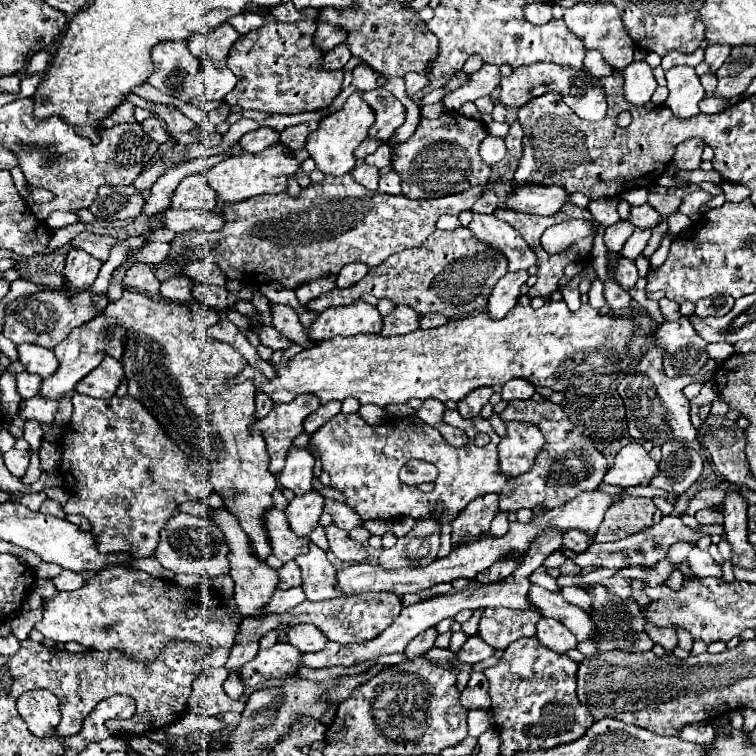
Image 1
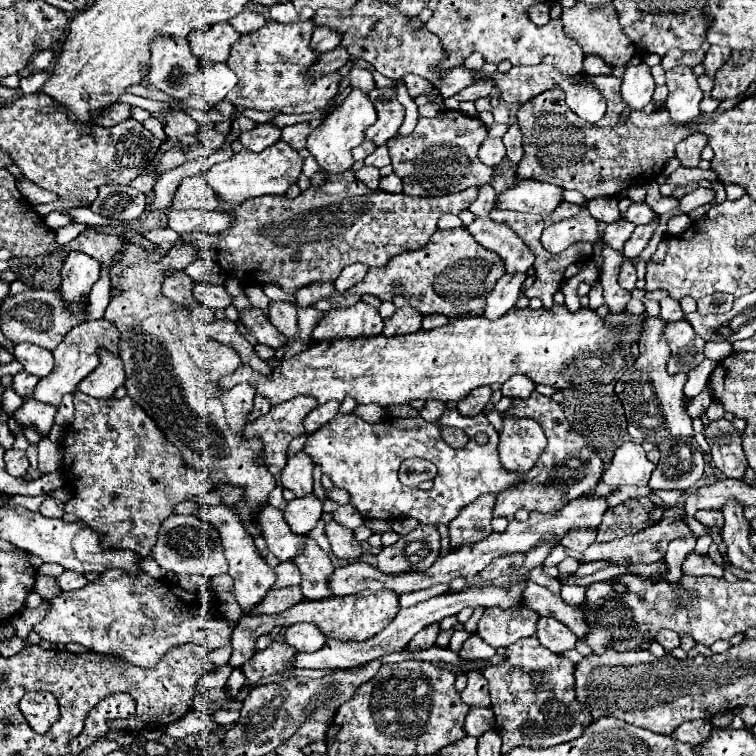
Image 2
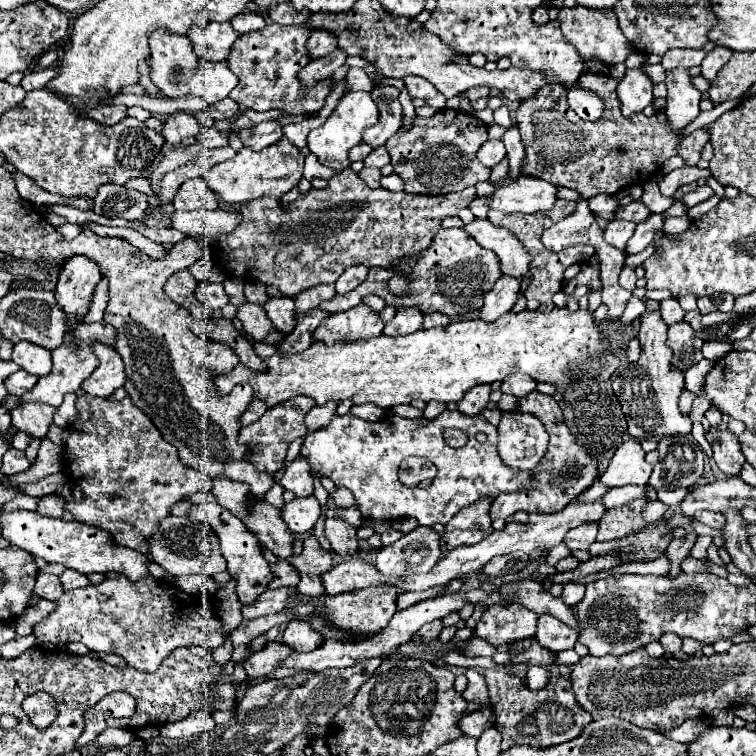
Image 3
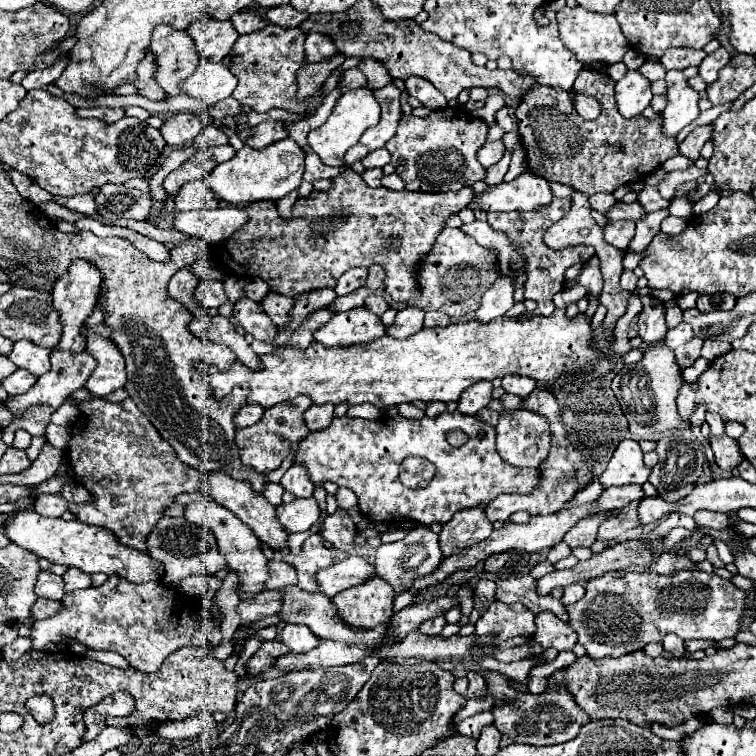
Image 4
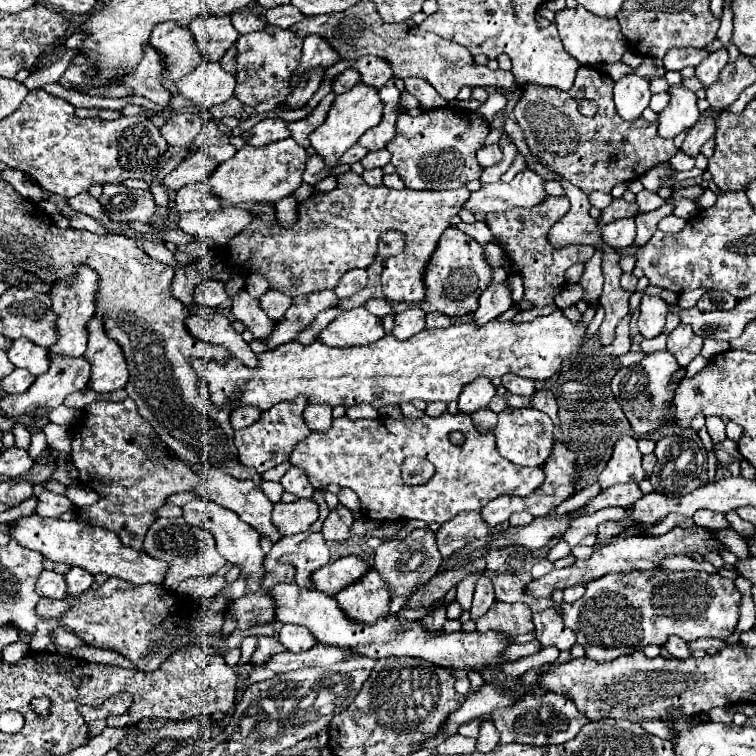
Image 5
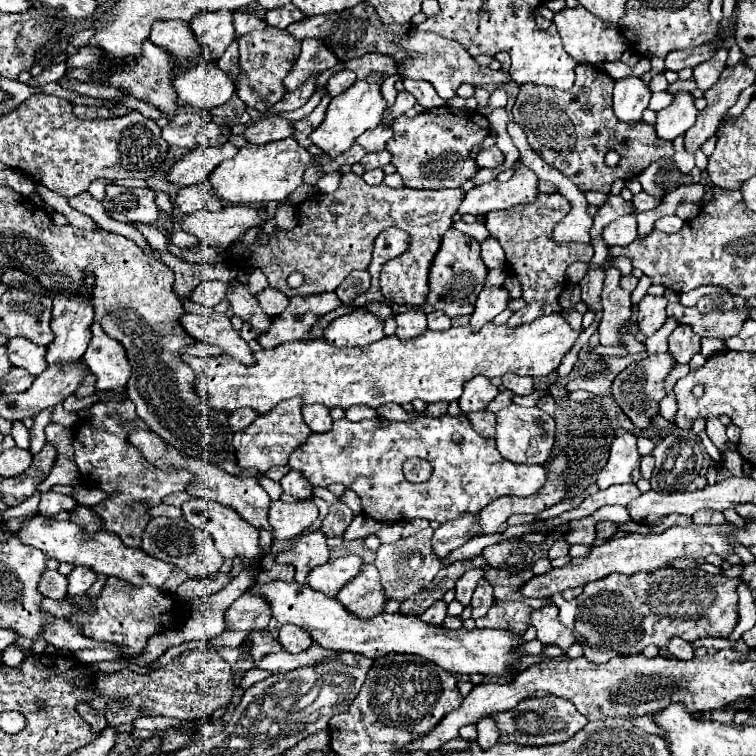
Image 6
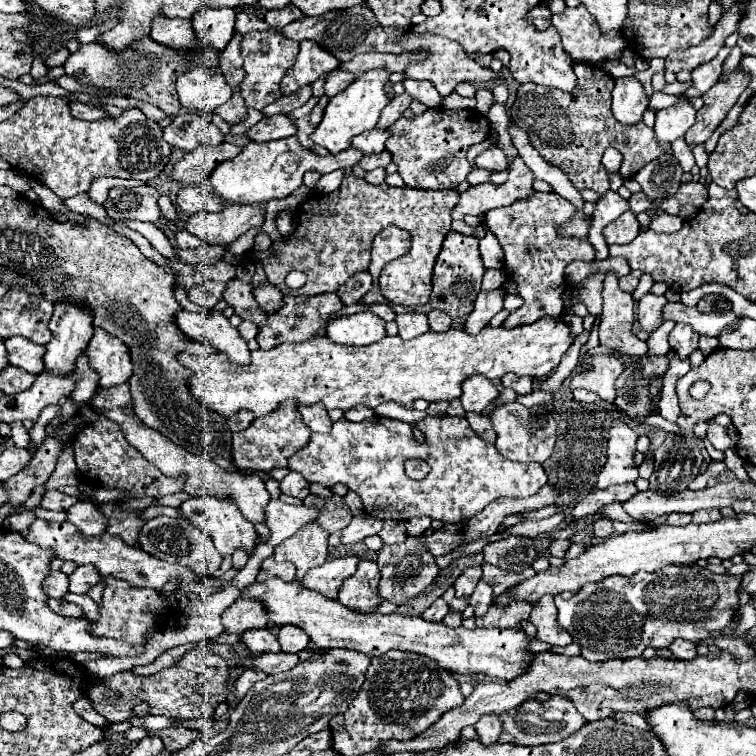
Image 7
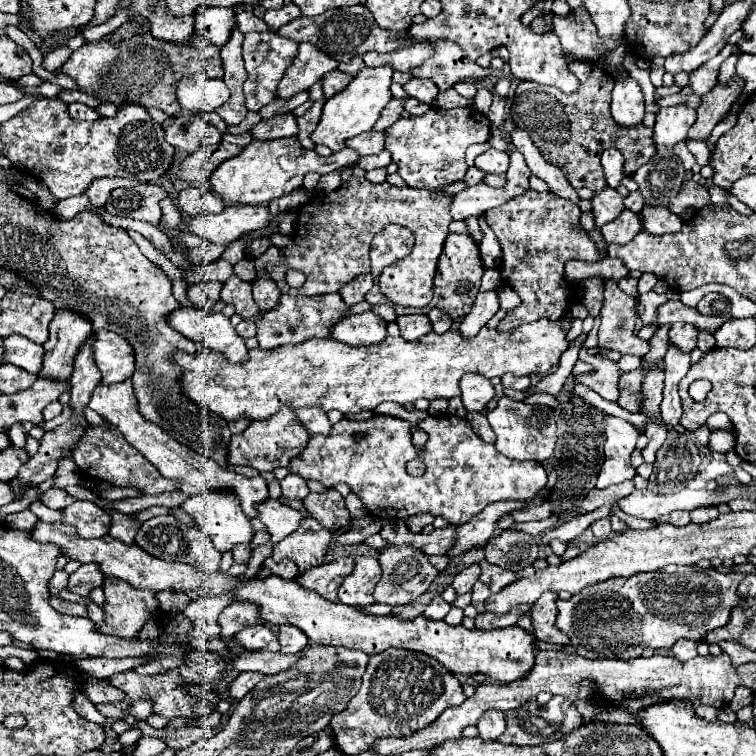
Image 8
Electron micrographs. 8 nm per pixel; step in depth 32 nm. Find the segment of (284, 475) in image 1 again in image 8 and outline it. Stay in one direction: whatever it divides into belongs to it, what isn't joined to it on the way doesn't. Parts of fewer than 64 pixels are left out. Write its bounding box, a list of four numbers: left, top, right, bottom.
[280,474,308,500]

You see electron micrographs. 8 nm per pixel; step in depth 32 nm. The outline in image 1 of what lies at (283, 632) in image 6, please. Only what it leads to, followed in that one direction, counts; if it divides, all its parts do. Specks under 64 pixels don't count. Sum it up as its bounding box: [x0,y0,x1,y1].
[288,624,326,652]

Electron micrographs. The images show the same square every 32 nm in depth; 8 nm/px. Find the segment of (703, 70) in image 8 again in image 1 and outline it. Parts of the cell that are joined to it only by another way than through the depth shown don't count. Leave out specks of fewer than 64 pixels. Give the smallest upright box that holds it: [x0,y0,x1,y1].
[704,44,730,72]

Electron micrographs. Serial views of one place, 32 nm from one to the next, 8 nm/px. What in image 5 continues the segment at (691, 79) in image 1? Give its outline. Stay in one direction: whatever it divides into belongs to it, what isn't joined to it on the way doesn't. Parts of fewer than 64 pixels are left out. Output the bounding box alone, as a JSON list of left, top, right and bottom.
[658,71,700,138]

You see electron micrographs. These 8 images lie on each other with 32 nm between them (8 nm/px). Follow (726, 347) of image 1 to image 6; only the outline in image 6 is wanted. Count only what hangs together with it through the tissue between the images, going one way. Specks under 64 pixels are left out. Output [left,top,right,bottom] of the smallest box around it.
[700,338,724,358]

